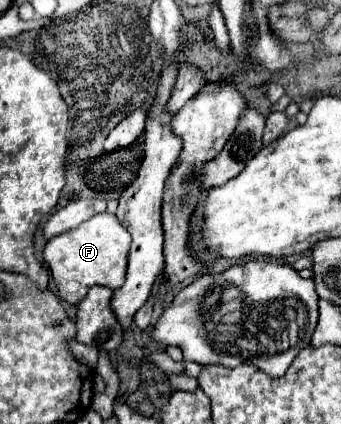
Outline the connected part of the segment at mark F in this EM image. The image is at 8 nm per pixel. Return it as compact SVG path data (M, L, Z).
M98 213L92 219L78 225L76 229L48 239L42 255L46 265L50 267L50 275L58 287L60 297L68 303L78 305L86 297L88 289L94 285L118 289L124 283L130 243L132 243L132 237L120 225L116 215Z

